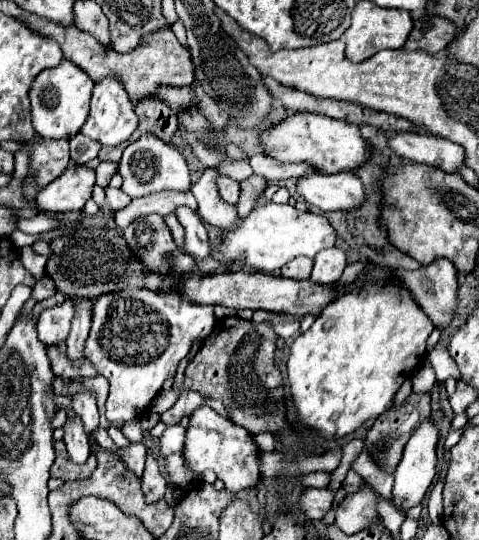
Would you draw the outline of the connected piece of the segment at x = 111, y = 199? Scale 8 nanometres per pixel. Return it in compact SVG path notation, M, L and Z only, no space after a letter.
M105 188L105 194L107 194L107 202L111 210L121 210L131 202L131 198L123 190L117 190L117 188Z

